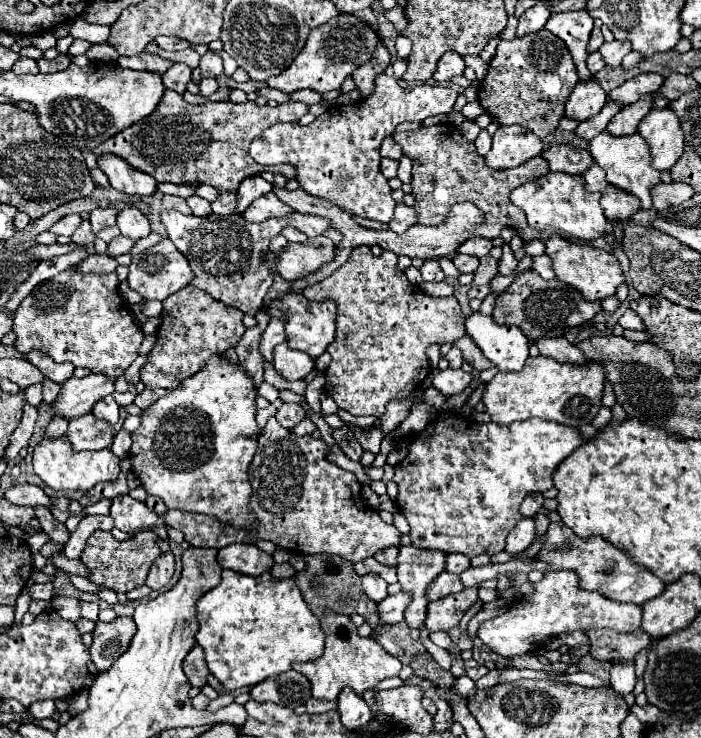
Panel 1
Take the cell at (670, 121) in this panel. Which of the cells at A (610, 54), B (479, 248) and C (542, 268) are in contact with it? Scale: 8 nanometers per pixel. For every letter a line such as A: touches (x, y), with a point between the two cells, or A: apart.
A: apart
B: apart
C: apart

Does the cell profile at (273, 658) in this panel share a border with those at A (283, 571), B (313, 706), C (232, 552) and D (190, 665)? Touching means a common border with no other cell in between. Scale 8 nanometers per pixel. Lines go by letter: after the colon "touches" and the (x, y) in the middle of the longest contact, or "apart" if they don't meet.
A: touches (281, 578)
B: apart
C: touches (246, 574)
D: touches (204, 657)

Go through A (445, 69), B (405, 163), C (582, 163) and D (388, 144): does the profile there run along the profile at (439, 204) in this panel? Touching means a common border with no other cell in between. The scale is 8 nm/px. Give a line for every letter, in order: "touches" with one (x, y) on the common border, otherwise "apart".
A: apart
B: touches (411, 166)
C: touches (545, 161)
D: touches (398, 144)

